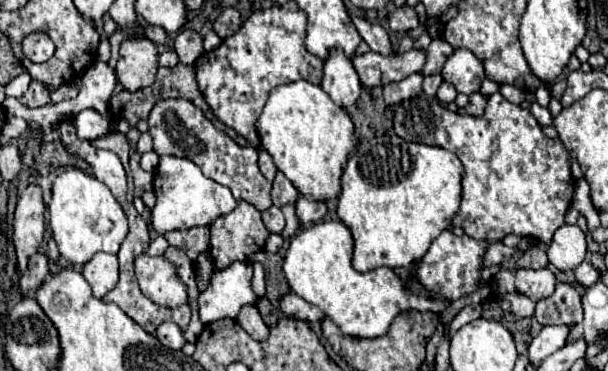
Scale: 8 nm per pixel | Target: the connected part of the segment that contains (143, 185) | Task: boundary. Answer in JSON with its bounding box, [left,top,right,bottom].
[130,153,154,197]

